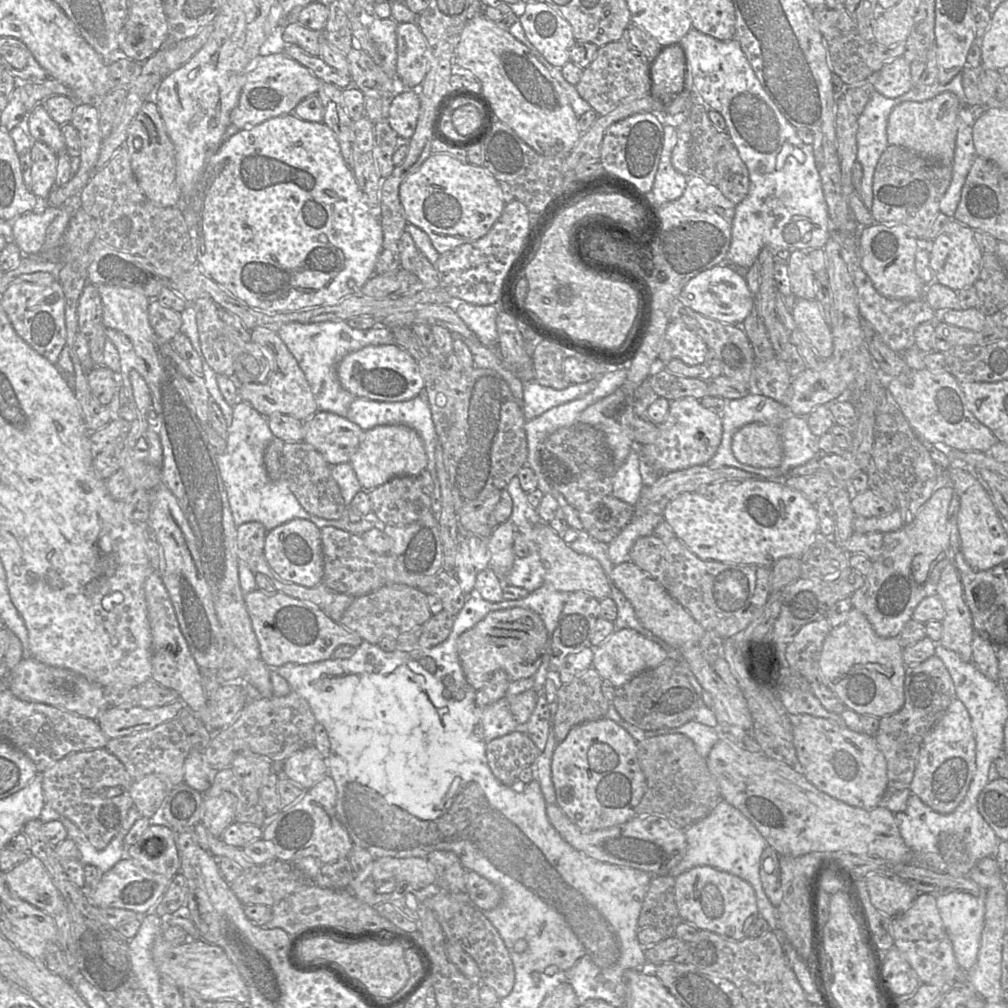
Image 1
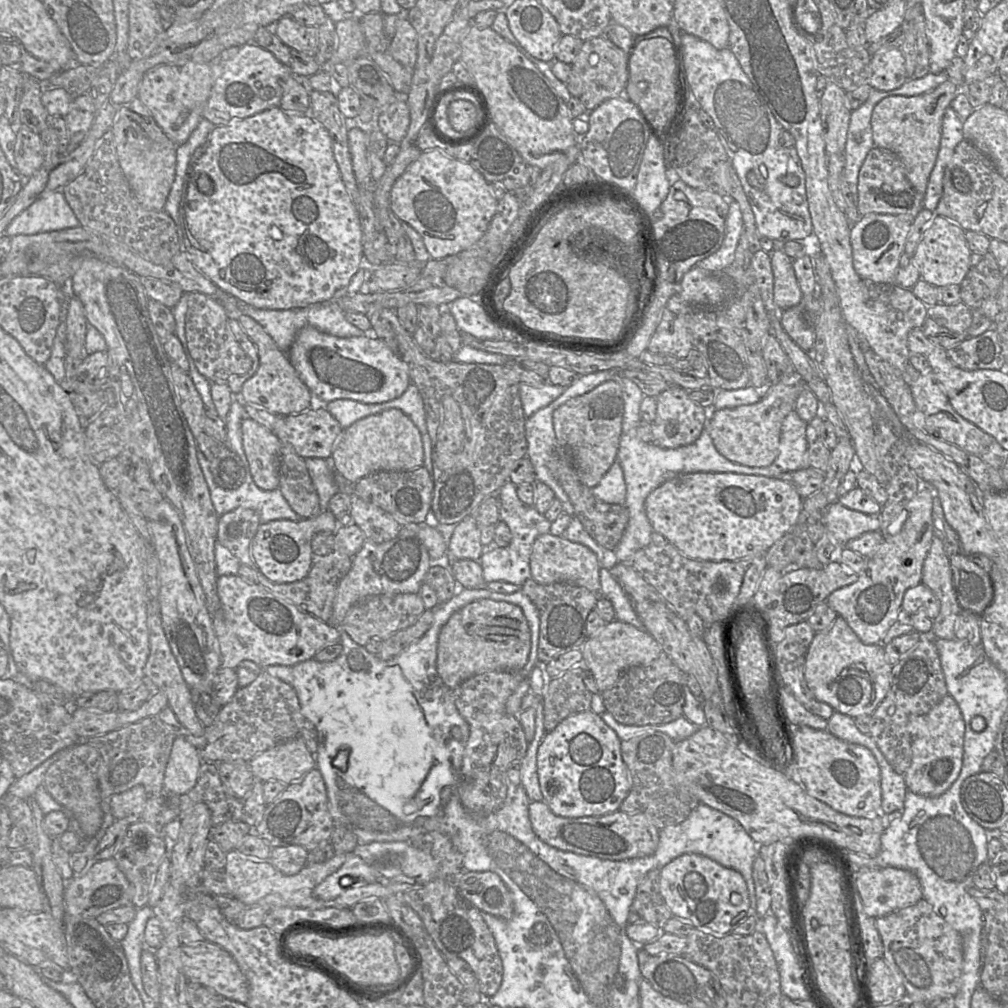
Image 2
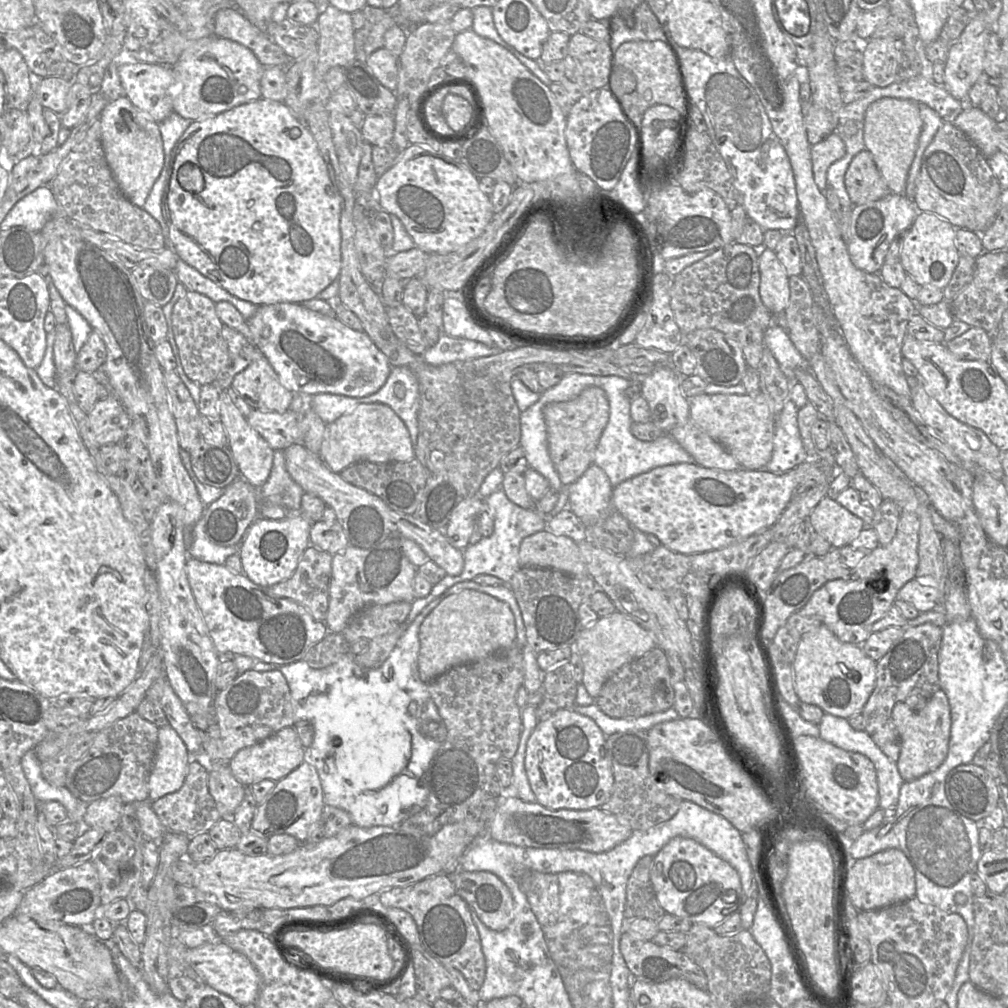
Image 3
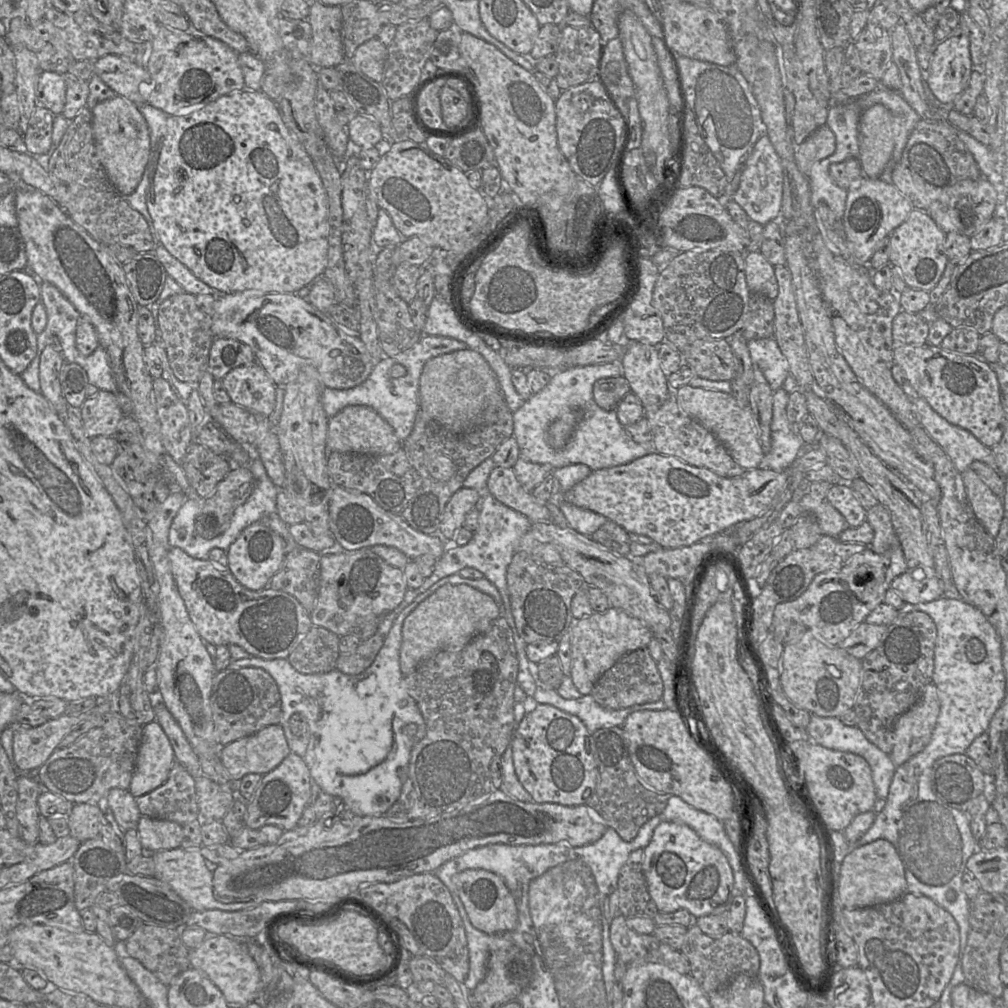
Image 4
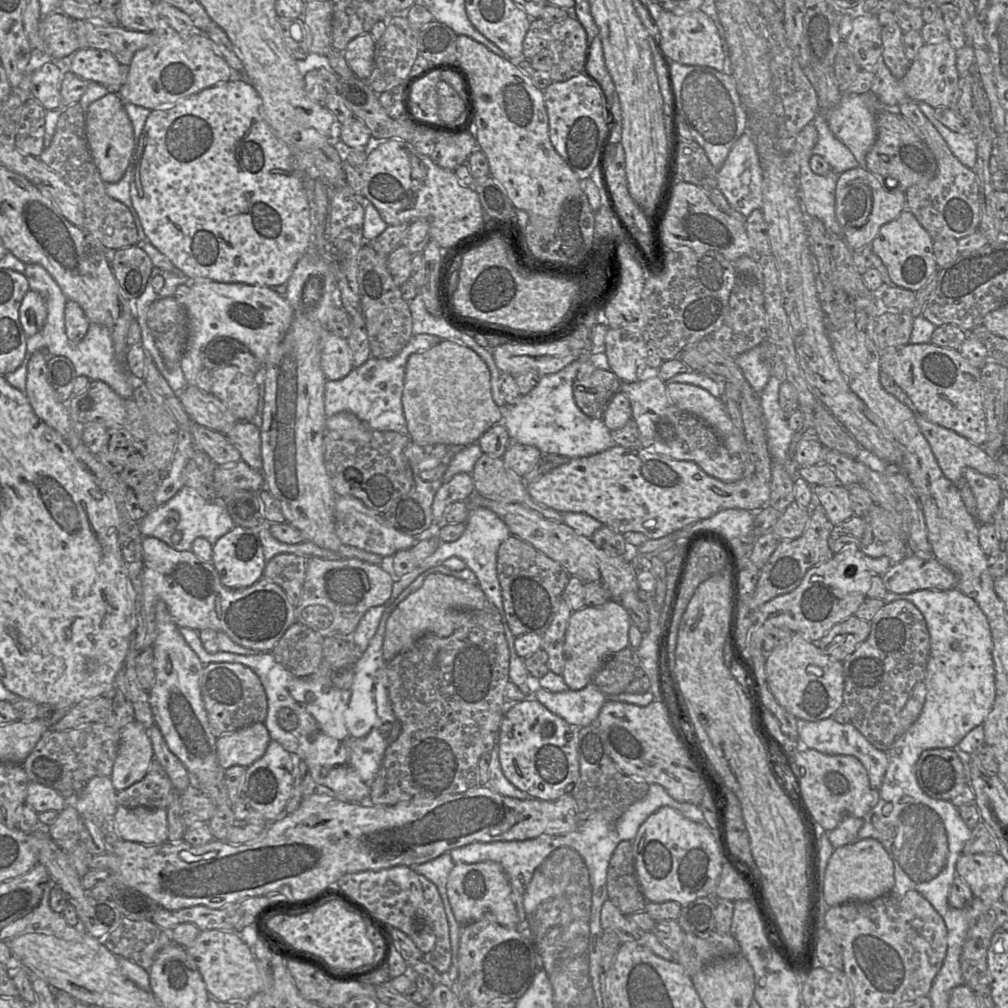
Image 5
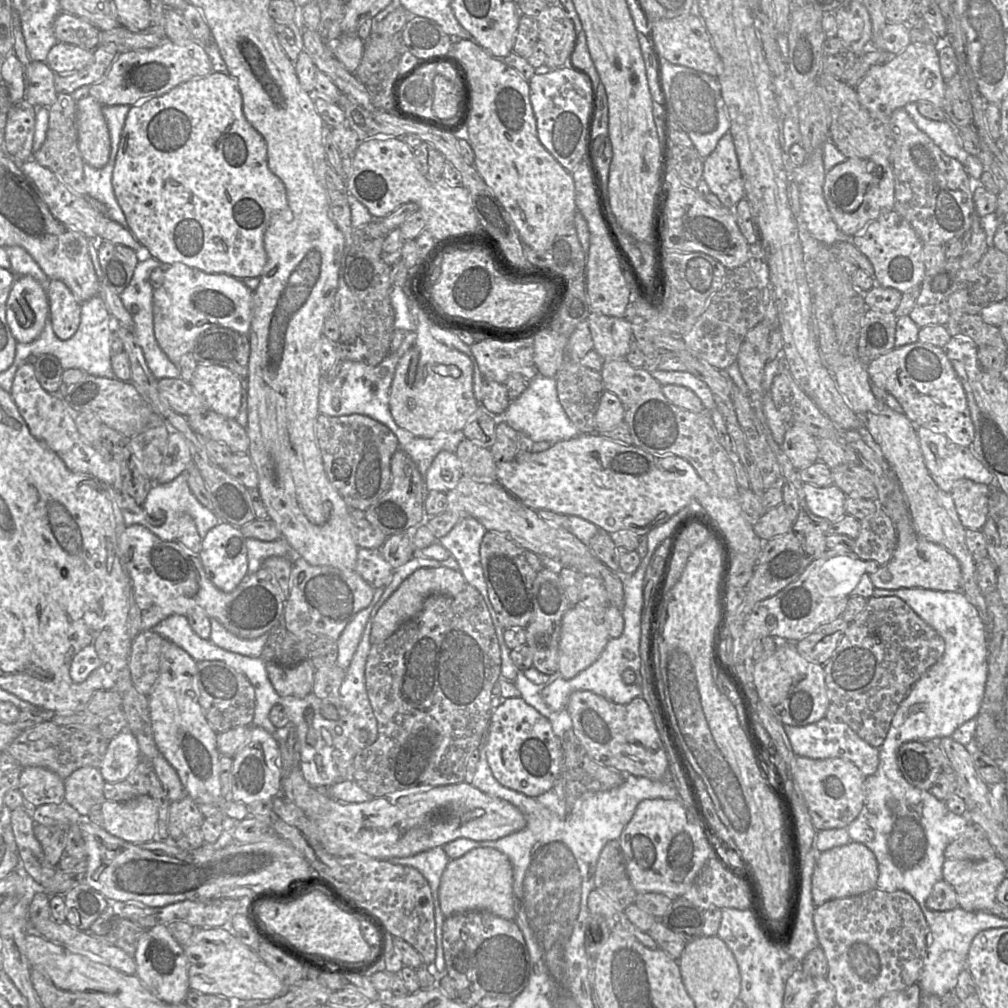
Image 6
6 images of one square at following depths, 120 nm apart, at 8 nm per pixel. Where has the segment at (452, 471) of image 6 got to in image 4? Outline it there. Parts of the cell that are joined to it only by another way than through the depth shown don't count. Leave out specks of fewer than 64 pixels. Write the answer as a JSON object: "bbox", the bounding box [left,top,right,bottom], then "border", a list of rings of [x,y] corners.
{"bbox":[440,486,481,539],"border":[[[464,486],[452,495],[445,507],[440,525],[440,530],[446,539],[453,539],[458,530],[463,527],[465,515],[478,506],[480,499],[481,493]]]}

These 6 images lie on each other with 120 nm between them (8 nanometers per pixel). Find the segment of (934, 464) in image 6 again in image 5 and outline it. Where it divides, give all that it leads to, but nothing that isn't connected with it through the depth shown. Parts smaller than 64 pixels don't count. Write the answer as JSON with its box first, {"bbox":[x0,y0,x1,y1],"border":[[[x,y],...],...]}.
{"bbox":[914,413,997,487],"border":[[[918,413],[914,414],[942,473],[956,487],[963,476],[963,469],[967,467],[997,478],[997,461],[992,459],[981,445],[977,446],[955,431],[932,423]]]}

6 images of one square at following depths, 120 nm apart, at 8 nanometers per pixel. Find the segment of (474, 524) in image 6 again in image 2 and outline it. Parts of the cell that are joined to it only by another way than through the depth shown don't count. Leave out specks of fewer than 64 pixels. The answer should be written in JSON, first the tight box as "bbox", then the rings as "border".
{"bbox":[479,482,551,587],"border":[[[506,482],[497,492],[499,499],[500,520],[510,529],[511,541],[506,547],[496,546],[494,543],[485,546],[479,564],[483,570],[486,583],[492,581],[508,582],[521,587],[531,578],[530,556],[534,541],[543,534],[549,534],[551,523],[534,507],[525,505],[517,496],[517,486],[512,482]]]}

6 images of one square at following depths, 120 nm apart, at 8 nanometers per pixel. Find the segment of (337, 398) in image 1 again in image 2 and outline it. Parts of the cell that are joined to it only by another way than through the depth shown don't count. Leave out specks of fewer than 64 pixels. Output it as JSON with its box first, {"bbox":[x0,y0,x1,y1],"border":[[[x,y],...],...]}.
{"bbox":[239,301,377,353],"border":[[[337,301],[315,303],[301,308],[292,309],[259,309],[246,303],[239,303],[242,313],[257,321],[264,330],[273,338],[278,347],[285,353],[293,344],[297,333],[305,327],[314,327],[324,333],[337,337],[368,336],[377,338],[375,331],[370,328],[363,331],[349,323],[345,318],[345,312],[339,307]]]}

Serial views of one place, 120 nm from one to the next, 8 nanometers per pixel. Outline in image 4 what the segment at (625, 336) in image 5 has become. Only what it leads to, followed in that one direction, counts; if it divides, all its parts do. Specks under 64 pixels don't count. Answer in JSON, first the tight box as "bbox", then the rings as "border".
{"bbox":[620,341,673,408],"border":[[[630,341],[620,362],[631,392],[639,397],[644,408],[660,406],[669,398],[673,390],[653,345]]]}

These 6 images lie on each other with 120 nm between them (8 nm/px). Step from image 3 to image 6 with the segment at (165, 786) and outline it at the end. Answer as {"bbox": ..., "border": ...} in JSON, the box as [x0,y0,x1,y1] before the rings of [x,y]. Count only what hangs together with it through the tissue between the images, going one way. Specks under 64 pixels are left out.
{"bbox":[99,729,142,782],"border":[[[124,729],[109,740],[99,771],[104,781],[120,782],[136,769],[141,760],[142,756],[135,736]]]}

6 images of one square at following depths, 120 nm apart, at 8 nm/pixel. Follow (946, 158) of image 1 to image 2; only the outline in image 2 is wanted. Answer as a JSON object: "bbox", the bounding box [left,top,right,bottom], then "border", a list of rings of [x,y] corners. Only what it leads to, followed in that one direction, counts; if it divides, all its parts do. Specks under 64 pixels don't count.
{"bbox":[871,79,959,194],"border":[[[948,79],[922,95],[888,96],[873,109],[871,126],[874,146],[891,151],[902,161],[907,178],[919,193],[925,194],[939,153],[943,116],[958,91],[959,87]]]}

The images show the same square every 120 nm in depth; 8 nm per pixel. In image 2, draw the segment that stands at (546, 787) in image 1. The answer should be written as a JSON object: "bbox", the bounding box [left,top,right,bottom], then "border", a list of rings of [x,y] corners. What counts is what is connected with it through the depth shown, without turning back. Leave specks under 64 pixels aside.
{"bbox":[520,699,546,802],"border":[[[540,699],[540,703],[536,706],[535,735],[533,740],[528,743],[527,752],[521,760],[520,768],[521,785],[525,789],[530,802],[543,801],[537,774],[537,750],[546,733],[543,705]]]}

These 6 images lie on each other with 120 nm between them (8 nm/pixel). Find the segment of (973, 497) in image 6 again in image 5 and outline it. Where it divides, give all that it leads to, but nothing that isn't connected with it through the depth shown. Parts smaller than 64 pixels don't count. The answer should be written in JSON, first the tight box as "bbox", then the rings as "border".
{"bbox":[963,467,1001,524],"border":[[[969,467],[963,469],[963,478],[976,500],[976,520],[979,524],[991,523],[1001,494],[997,478],[983,475]]]}

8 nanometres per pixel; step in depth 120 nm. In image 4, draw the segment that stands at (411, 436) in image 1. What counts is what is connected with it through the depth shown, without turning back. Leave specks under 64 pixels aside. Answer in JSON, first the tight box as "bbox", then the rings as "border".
{"bbox":[327,405,402,455],"border":[[[350,405],[328,420],[327,450],[371,455],[392,454],[402,447],[392,426],[375,410],[364,405]]]}

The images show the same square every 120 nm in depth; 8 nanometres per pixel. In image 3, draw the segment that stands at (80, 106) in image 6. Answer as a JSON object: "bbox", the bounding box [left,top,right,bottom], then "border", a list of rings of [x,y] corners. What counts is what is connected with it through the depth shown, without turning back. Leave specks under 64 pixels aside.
{"bbox":[101,96,165,208],"border":[[[121,96],[109,102],[101,113],[101,140],[119,189],[132,204],[142,208],[165,163],[158,123],[138,110],[127,96]]]}

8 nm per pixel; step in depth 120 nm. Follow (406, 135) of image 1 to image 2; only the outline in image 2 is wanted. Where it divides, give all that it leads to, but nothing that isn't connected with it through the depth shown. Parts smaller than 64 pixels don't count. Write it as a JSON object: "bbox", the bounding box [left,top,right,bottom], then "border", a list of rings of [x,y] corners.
{"bbox":[378,94,410,143],"border":[[[398,94],[378,118],[379,130],[388,138],[390,143],[400,143],[407,134],[410,124],[410,111],[407,95]]]}

